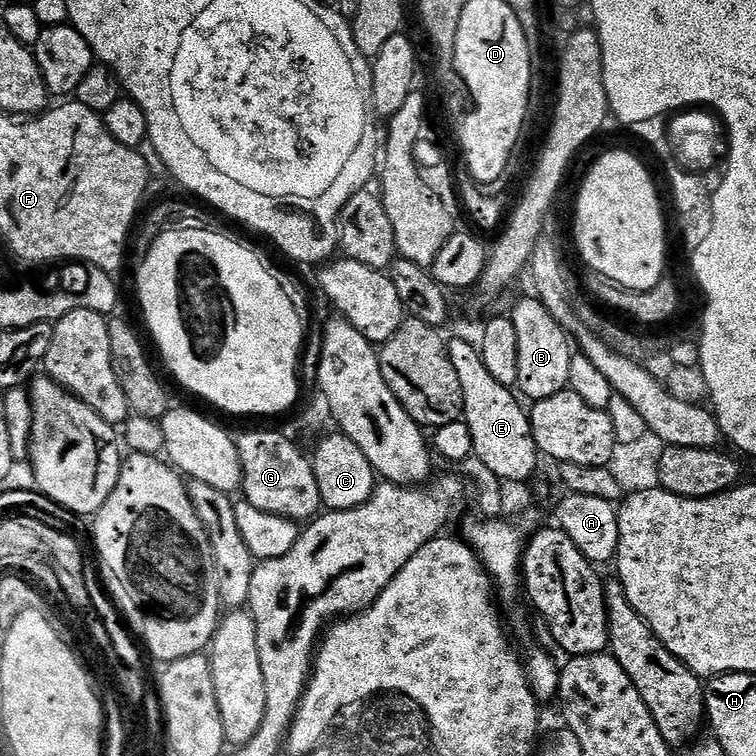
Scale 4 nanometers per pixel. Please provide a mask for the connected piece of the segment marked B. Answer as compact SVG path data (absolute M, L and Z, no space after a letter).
M535 298L518 301L516 309L510 312L510 318L518 334L516 384L519 395L529 396L529 401L535 402L565 391L570 385L570 362L574 355L574 348L564 327L554 319L550 310L546 310L546 306L542 306L542 302Z

